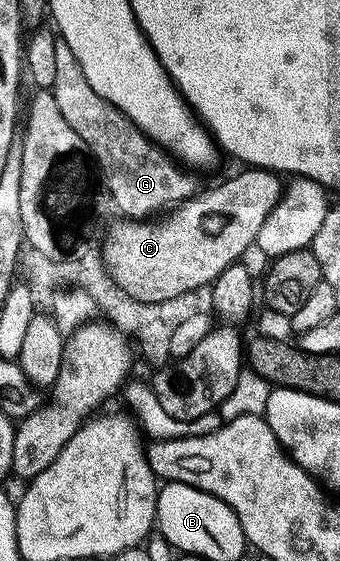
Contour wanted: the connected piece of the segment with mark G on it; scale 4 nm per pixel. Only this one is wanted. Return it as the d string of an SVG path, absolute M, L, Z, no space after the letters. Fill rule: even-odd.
M63 38L57 40L55 58L59 68L52 89L55 101L59 101L59 110L63 112L67 125L83 137L94 164L103 176L103 187L112 206L114 203L125 214L122 216L126 220L149 221L160 216L157 215L160 211L172 212L182 203L196 198L199 194L198 176L150 141L118 107L91 89L91 81L87 81L75 53L71 53L71 45L67 45Z

